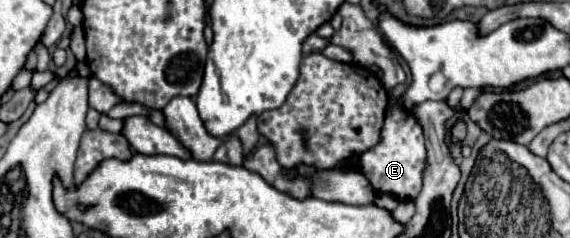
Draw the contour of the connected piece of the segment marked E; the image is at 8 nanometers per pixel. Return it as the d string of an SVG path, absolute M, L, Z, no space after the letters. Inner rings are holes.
M390 96L380 142L372 150L360 154L358 158L360 172L368 178L368 182L378 194L392 194L400 200L414 200L422 188L424 164L426 164L426 148L422 126L416 122L412 112L398 106L398 98Z

